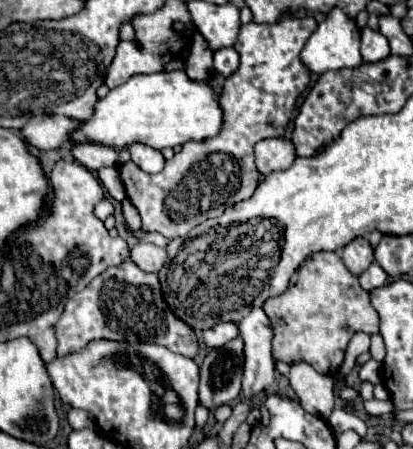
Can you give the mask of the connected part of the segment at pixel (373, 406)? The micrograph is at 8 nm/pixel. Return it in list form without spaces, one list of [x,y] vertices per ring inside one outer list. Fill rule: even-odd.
[[[377,399],[363,401],[363,407],[371,416],[382,416],[384,414],[392,413],[395,409],[395,406],[391,401],[377,401]]]

